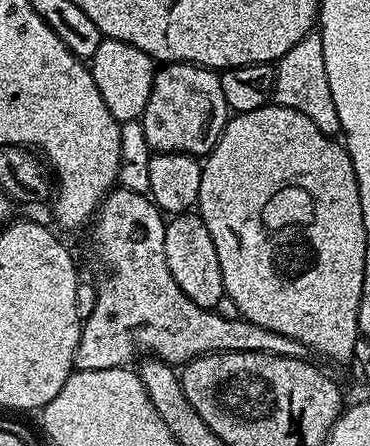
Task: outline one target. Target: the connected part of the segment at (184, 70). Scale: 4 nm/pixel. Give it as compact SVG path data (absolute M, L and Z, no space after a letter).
M168 63L156 70L149 105L145 105L141 120L144 139L152 152L181 151L206 157L215 148L229 118L219 76L218 70L196 67L193 63Z

